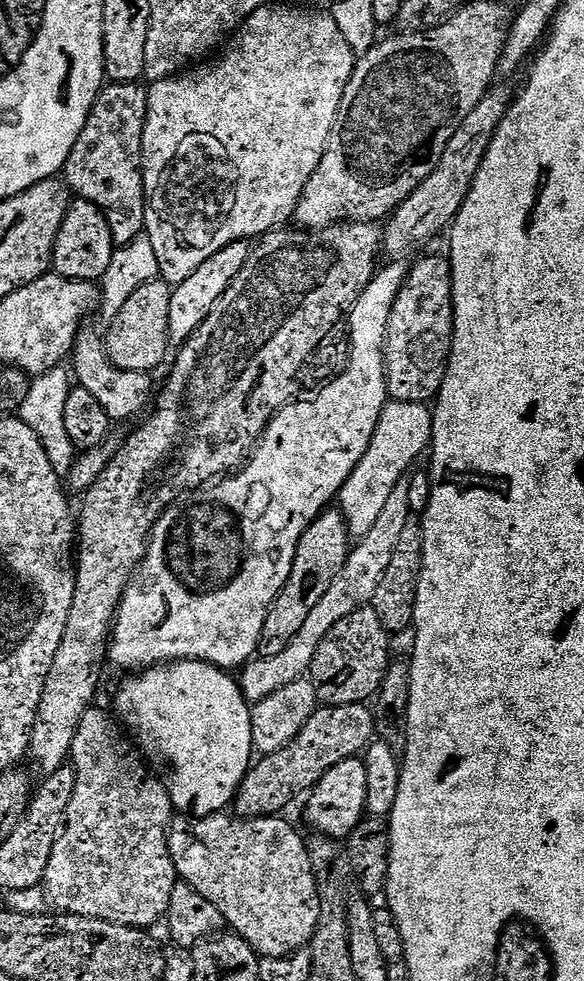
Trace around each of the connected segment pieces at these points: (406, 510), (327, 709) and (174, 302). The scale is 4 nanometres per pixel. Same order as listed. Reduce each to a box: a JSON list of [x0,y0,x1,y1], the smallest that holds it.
[[238,478,414,702],[234,704,378,817],[168,240,250,346]]

